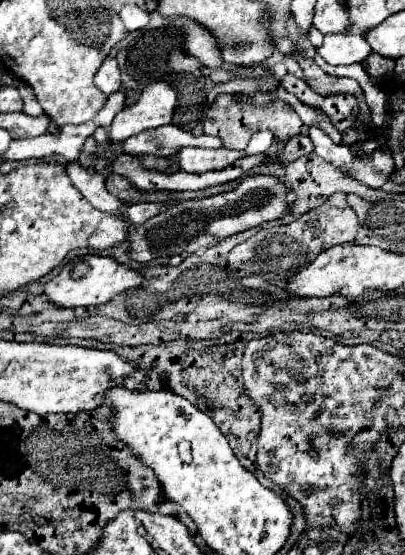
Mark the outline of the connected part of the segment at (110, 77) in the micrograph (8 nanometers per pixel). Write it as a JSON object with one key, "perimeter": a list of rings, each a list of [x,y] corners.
{"perimeter":[[[106,58],[106,60],[104,60],[104,64],[100,66],[100,70],[98,70],[98,74],[96,74],[96,86],[98,86],[106,96],[110,96],[110,94],[114,94],[114,92],[120,90],[122,80],[120,80],[120,70],[118,70],[116,60],[112,60],[112,58]]]}

